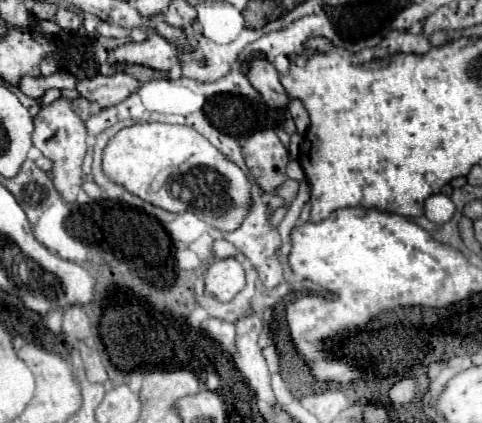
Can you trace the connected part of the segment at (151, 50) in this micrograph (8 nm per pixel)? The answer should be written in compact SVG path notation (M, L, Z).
M148 35L148 39L142 43L124 43L110 51L108 63L130 63L156 71L170 71L172 63L178 63L178 53L160 35Z

